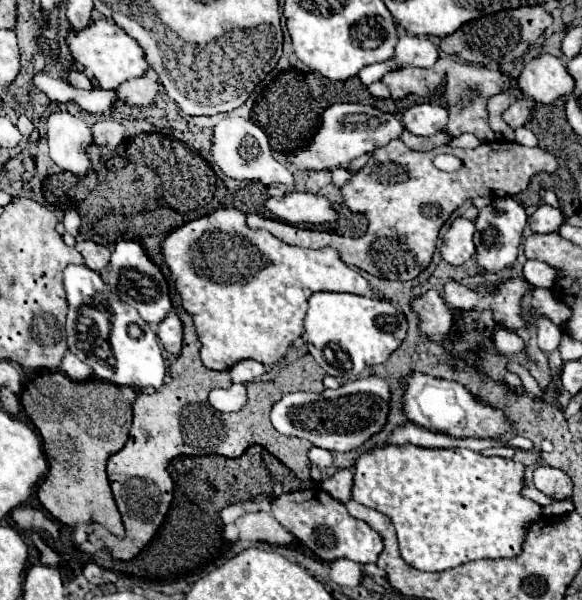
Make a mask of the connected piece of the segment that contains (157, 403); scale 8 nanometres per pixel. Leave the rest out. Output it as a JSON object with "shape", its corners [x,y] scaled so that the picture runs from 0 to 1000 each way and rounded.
{"shape":[[[302,512],[302,525],[316,542],[316,568],[309,595],[292,608],[292,642],[278,642],[275,652],[241,655],[230,668],[230,705],[223,718],[223,732],[213,748],[189,762],[186,768],[186,802],[196,818],[199,842],[210,855],[210,868],[216,878],[216,898],[203,898],[189,892],[172,875],[155,875],[155,892],[144,908],[137,908],[148,922],[165,922],[168,915],[186,915],[192,928],[223,935],[230,932],[254,902],[275,882],[289,845],[296,838],[299,805],[289,792],[289,772],[306,758],[385,758],[385,762],[412,762],[430,742],[457,745],[474,765],[481,765],[491,778],[498,778],[512,798],[533,798],[533,765],[529,752],[536,745],[533,735],[512,728],[481,725],[464,705],[464,682],[478,665],[502,652],[526,655],[553,655],[553,632],[560,618],[536,598],[536,592],[522,592],[481,615],[471,635],[426,638],[426,672],[405,688],[378,688],[357,672],[357,655],[364,648],[395,645],[392,618],[361,618],[347,608],[340,582],[344,568],[333,552],[333,538],[326,525]]]}

